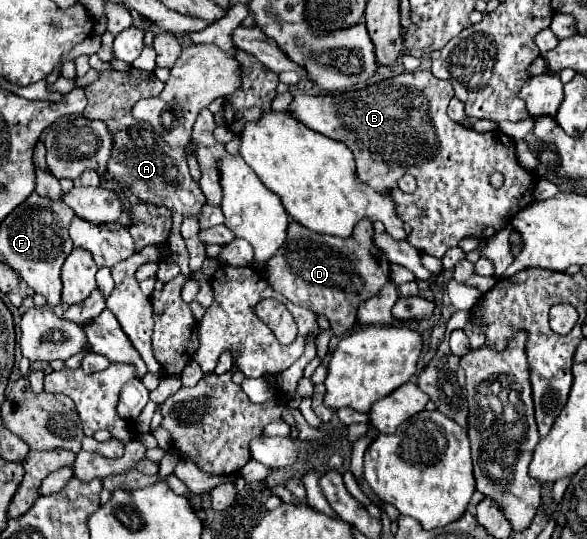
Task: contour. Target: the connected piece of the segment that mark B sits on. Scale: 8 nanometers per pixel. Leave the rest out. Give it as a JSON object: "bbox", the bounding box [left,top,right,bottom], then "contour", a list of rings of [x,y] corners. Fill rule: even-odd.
{"bbox":[287,71,537,259],"contour":[[[415,71],[377,81],[357,91],[337,93],[337,97],[297,95],[287,111],[297,121],[305,123],[305,127],[329,139],[343,141],[355,153],[359,179],[377,191],[391,191],[397,203],[399,217],[403,217],[403,221],[409,223],[413,229],[411,235],[407,235],[407,241],[419,251],[441,259],[451,247],[457,247],[457,243],[465,237],[475,237],[483,241],[493,237],[499,229],[507,227],[511,217],[525,205],[529,205],[537,183],[537,177],[533,179],[533,175],[529,171],[523,171],[519,161],[515,161],[515,141],[511,137],[503,135],[501,131],[479,133],[449,119],[447,105],[451,99],[451,83],[437,79],[431,71]],[[493,171],[499,171],[505,177],[505,183],[499,189],[489,183],[489,175]],[[405,173],[417,179],[417,191],[411,195],[403,193],[397,187],[397,181]]]}

